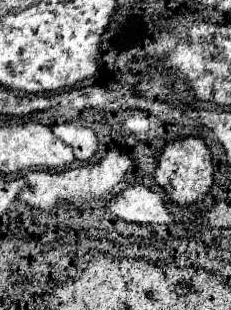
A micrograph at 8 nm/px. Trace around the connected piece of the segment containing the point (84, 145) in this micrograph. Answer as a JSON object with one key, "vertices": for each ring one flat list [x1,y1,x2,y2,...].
{"vertices":[[64,123,64,125,54,125,52,131,56,137,60,137,66,145,70,145,74,149,76,159,94,161,100,141,92,129,86,129,86,127,74,125,74,123]]}

